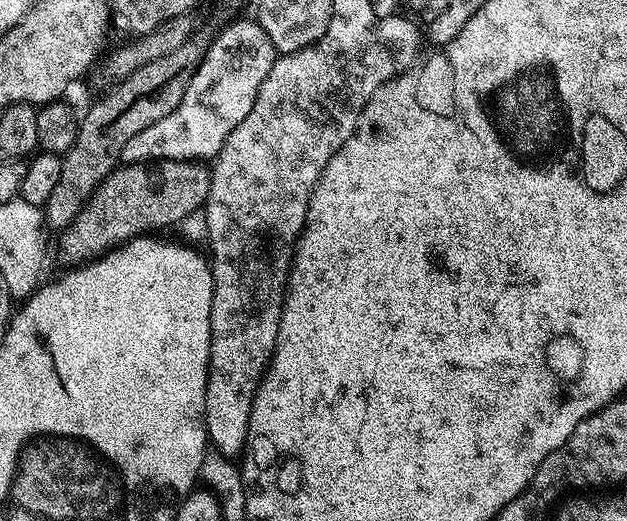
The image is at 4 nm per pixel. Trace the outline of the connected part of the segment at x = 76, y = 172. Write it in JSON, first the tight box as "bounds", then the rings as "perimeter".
{"bounds":[44,36,207,228],"perimeter":[[[191,36],[176,52],[168,52],[168,56],[160,56],[160,60],[152,60],[152,64],[144,64],[144,68],[136,68],[132,76],[128,76],[123,82],[117,83],[87,114],[81,115],[78,123],[78,135],[76,144],[68,153],[61,155],[62,167],[60,168],[60,181],[56,184],[56,189],[52,191],[52,196],[48,196],[44,207],[44,217],[51,227],[65,228],[76,220],[76,216],[84,208],[84,204],[96,192],[99,184],[106,179],[113,170],[118,169],[122,157],[124,144],[132,140],[144,128],[152,128],[156,120],[164,120],[184,100],[186,85],[192,80],[192,76],[198,71],[198,66],[202,62],[202,57],[206,55],[207,43],[201,42],[198,36]]]}

